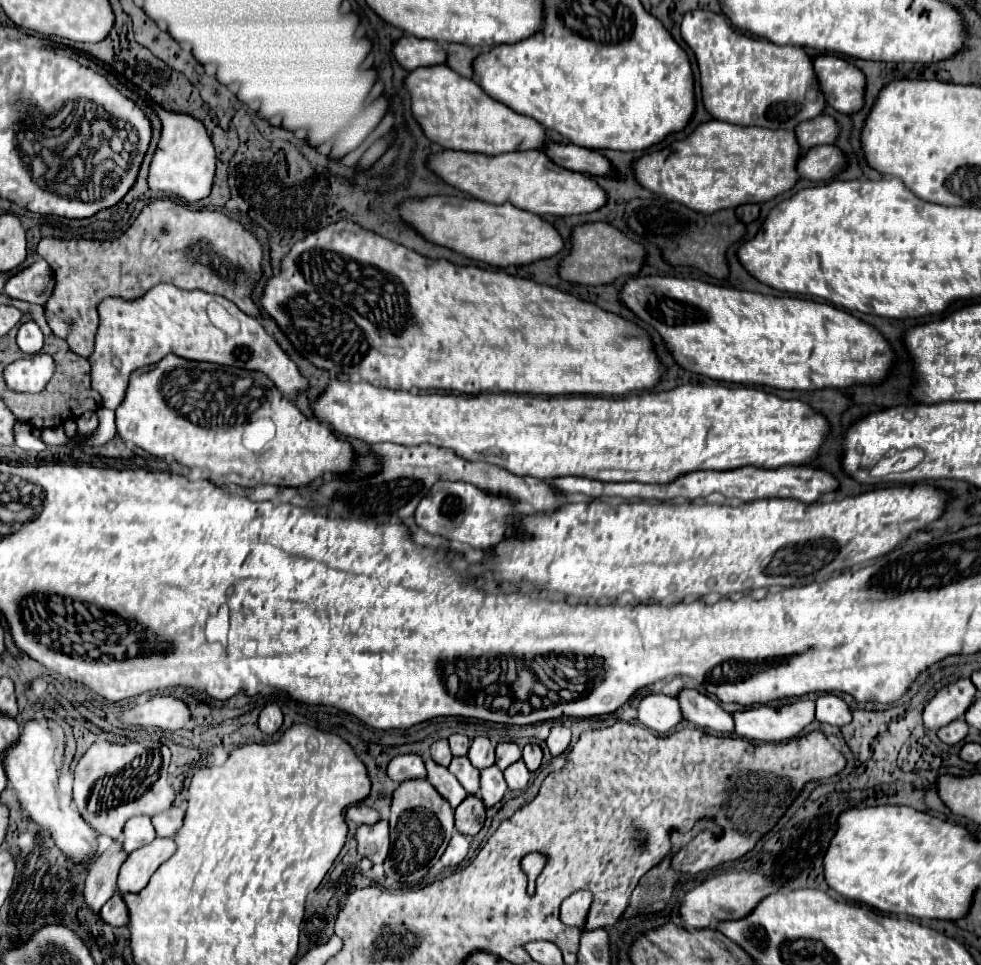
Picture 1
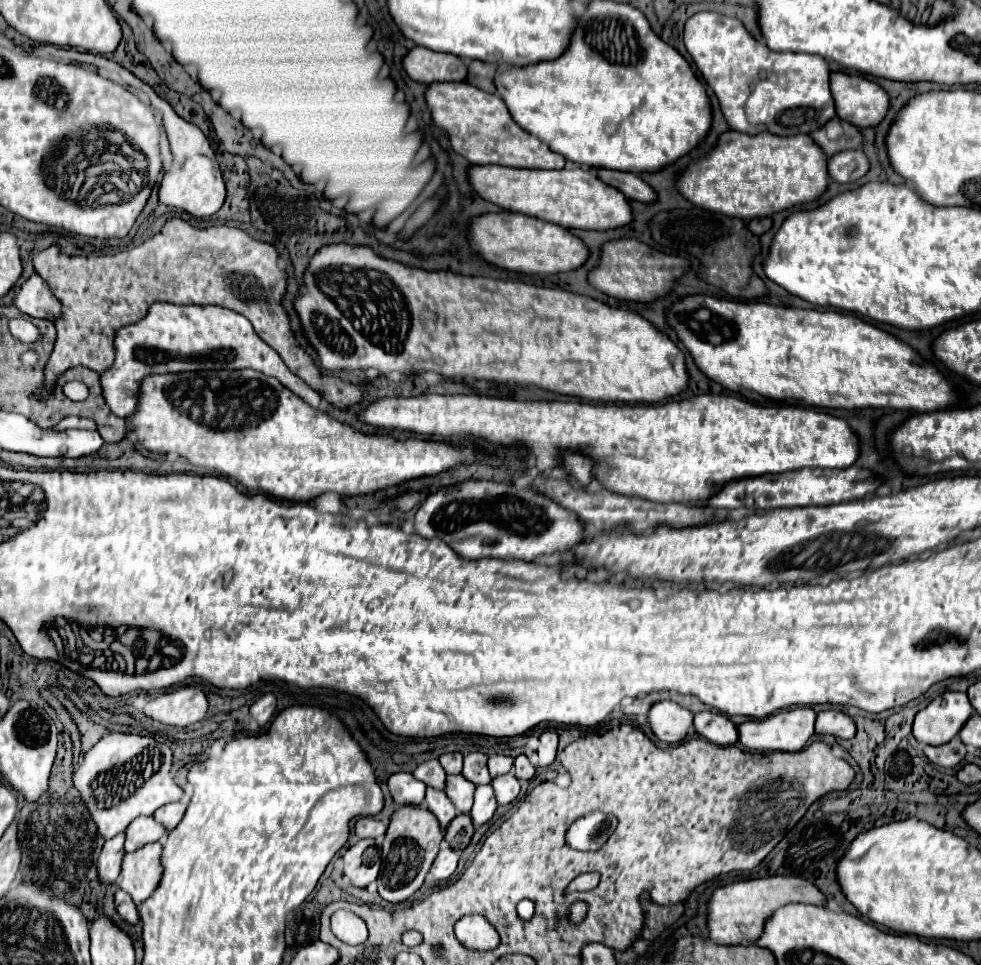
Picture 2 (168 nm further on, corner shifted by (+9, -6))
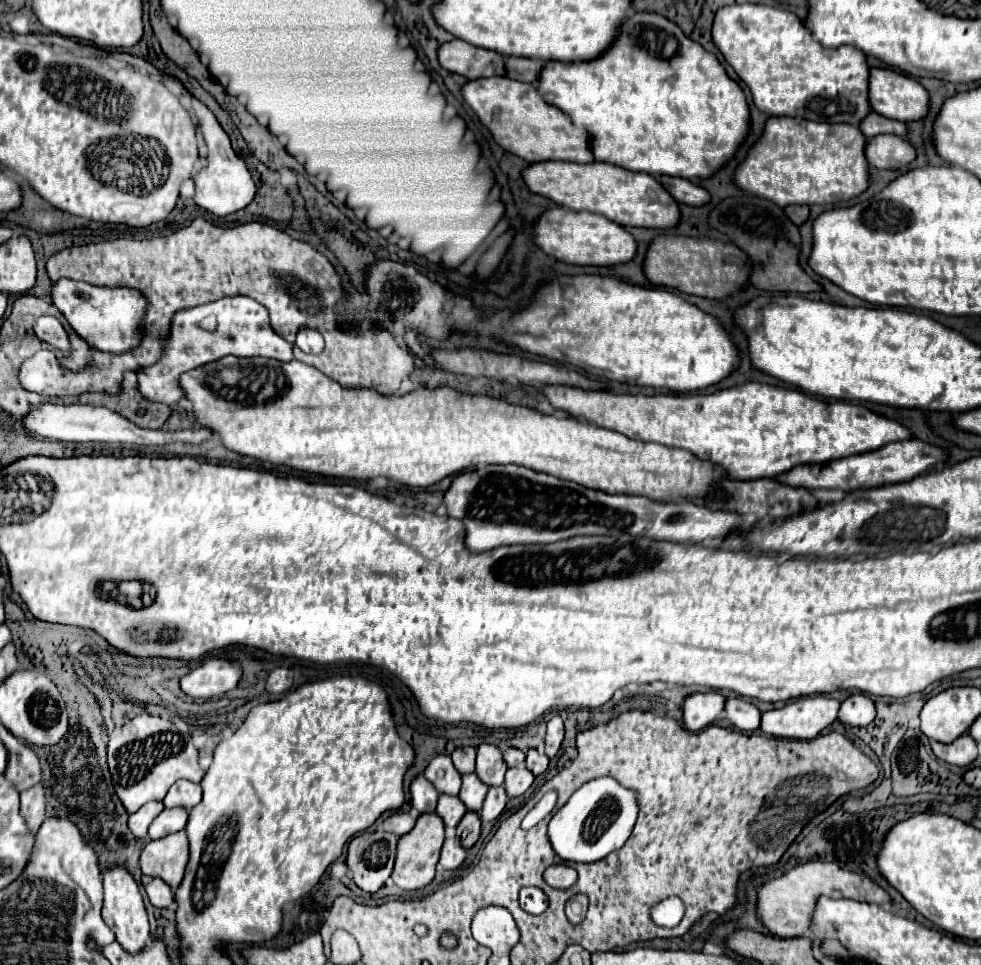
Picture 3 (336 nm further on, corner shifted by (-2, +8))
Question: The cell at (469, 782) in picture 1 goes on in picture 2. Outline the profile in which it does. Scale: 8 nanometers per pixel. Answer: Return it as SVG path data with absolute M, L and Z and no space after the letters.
M448 775L446 777L446 793L452 799L458 813L470 813L472 809L472 795L476 785L468 783L462 775Z

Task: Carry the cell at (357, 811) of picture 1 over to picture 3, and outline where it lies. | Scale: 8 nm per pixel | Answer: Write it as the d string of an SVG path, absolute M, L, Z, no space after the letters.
M391 813L385 821L383 821L383 829L389 833L395 833L397 837L403 837L405 833L411 831L411 827L415 827L417 817L413 817L411 813Z

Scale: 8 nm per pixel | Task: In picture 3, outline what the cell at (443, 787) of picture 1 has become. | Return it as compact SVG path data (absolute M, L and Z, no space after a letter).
M439 795L439 803L435 813L443 819L443 825L449 827L457 827L461 817L467 813L467 809L463 807L459 797L451 797L451 795Z

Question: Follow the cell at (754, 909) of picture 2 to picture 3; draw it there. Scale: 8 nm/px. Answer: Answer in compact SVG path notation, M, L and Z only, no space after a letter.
M803 863L779 879L763 883L759 889L759 917L763 925L777 937L801 937L811 931L811 917L815 913L815 899L819 895L833 899L857 899L867 903L893 903L889 893L873 883L869 877L841 869L835 863Z

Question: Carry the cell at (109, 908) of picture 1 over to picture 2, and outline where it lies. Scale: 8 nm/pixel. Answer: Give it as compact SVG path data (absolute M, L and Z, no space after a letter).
M116 891L116 895L114 895L114 905L116 905L118 915L120 915L124 921L128 921L128 923L132 923L132 925L138 925L138 923L140 923L138 909L136 909L136 905L132 903L130 895L126 895L124 891Z

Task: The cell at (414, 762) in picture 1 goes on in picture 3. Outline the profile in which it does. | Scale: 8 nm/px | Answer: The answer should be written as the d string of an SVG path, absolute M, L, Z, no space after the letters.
M419 775L411 783L411 805L417 811L417 815L435 811L437 807L437 791L423 775Z

